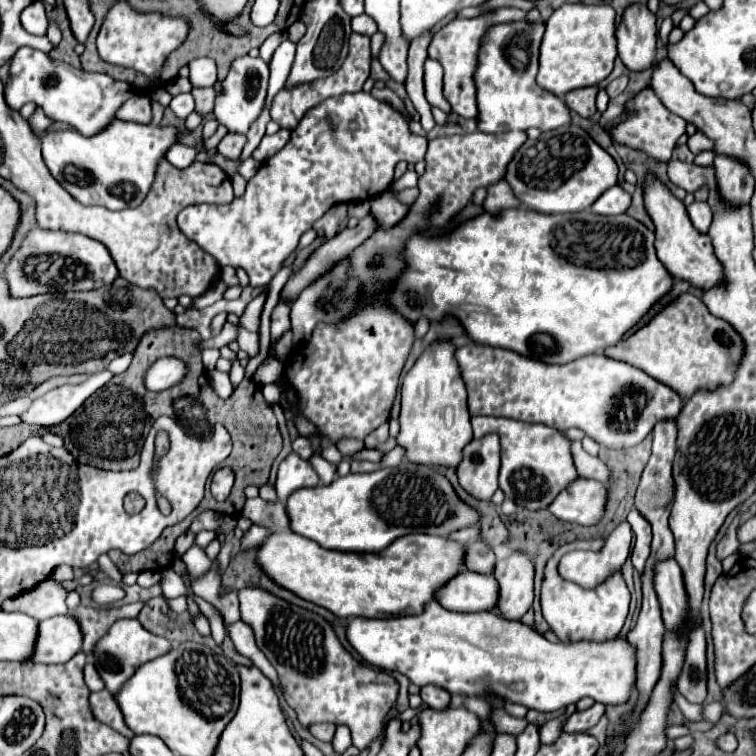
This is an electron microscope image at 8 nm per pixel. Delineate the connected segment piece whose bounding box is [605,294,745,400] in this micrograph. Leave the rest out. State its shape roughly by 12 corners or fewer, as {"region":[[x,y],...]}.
{"region":[[683,294],[605,356],[685,400],[737,376],[745,344]]}

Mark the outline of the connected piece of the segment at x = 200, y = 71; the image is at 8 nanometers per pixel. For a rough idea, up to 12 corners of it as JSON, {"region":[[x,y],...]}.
{"region":[[201,56],[189,64],[193,86],[213,86],[217,64]]}

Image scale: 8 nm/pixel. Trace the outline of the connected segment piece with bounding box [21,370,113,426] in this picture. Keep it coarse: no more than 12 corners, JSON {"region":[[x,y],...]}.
{"region":[[91,374],[35,400],[21,416],[27,424],[55,426],[67,420],[113,374]]}

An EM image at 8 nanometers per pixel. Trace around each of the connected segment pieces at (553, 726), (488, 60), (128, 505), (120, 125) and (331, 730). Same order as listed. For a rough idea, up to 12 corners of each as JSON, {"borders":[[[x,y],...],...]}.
{"borders":[[[569,714],[541,726],[541,744],[553,744],[559,738],[563,720]],[[545,22],[493,24],[479,64],[477,130],[571,122],[537,86]],[[137,493],[124,499],[124,508],[129,514],[139,513],[144,499]],[[115,120],[43,136],[81,204],[137,208],[183,130]],[[311,724],[309,732],[323,742],[335,736],[335,724]]]}

